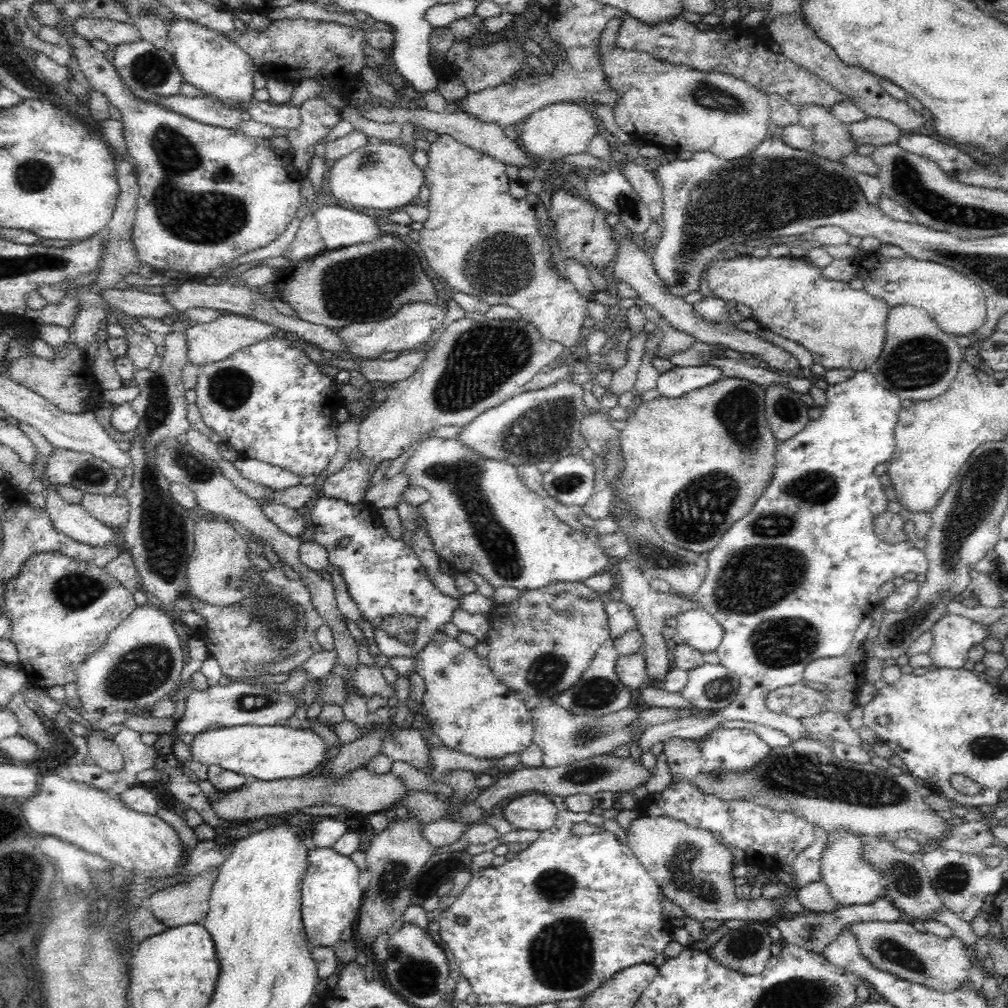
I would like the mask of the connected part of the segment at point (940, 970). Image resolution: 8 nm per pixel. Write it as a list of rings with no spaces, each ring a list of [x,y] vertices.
[[[855,922],[849,924],[861,953],[876,967],[908,982],[924,985],[940,993],[949,993],[966,984],[970,978],[973,956],[960,939],[943,939],[932,933],[921,933],[907,922]]]

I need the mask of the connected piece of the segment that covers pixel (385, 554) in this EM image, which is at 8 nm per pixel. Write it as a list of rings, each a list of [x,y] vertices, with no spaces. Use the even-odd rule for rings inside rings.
[[[320,495],[310,509],[310,524],[312,541],[326,549],[329,564],[339,569],[349,596],[372,624],[375,641],[382,655],[387,658],[411,658],[430,642],[436,632],[441,632],[444,624],[450,622],[452,612],[459,607],[459,601],[442,594],[432,585],[413,548],[408,547],[402,539],[395,540],[388,535],[382,527],[378,512],[370,504],[363,500],[350,504],[341,498]],[[344,536],[350,538],[347,547],[336,547],[336,540]],[[398,614],[418,619],[417,629],[409,641],[388,635],[380,629],[383,619]]]

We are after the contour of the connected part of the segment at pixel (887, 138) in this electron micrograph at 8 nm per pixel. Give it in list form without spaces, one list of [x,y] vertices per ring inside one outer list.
[[[867,116],[864,120],[858,120],[846,127],[850,131],[852,141],[857,145],[872,144],[872,146],[881,147],[896,143],[901,135],[901,130],[896,125],[876,117]]]

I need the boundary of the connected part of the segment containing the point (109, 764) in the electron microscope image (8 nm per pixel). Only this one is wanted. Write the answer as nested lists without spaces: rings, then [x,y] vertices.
[[[94,724],[87,729],[87,755],[100,768],[108,772],[116,772],[124,766],[123,757],[118,744],[106,732],[96,730]]]

